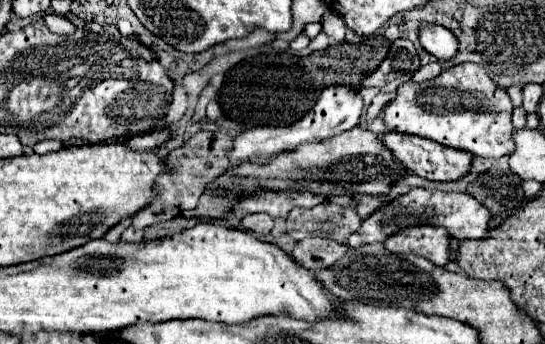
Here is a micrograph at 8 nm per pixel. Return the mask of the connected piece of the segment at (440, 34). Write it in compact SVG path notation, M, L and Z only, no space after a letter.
M429 24L427 28L423 28L419 32L419 40L421 40L421 46L427 52L431 52L435 58L439 58L441 62L457 56L459 40L455 38L455 34L451 34L451 30L443 28L443 26Z

